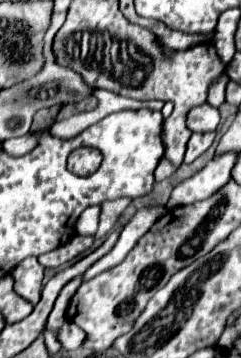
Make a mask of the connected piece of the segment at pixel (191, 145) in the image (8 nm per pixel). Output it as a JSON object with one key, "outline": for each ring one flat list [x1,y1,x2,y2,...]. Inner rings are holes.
{"outline":[[215,132,191,134,191,138,189,138,189,142,187,142,187,152,185,152,183,162,185,162,185,164,191,164,197,156,201,156,201,154,213,144,213,138,215,138]]}

